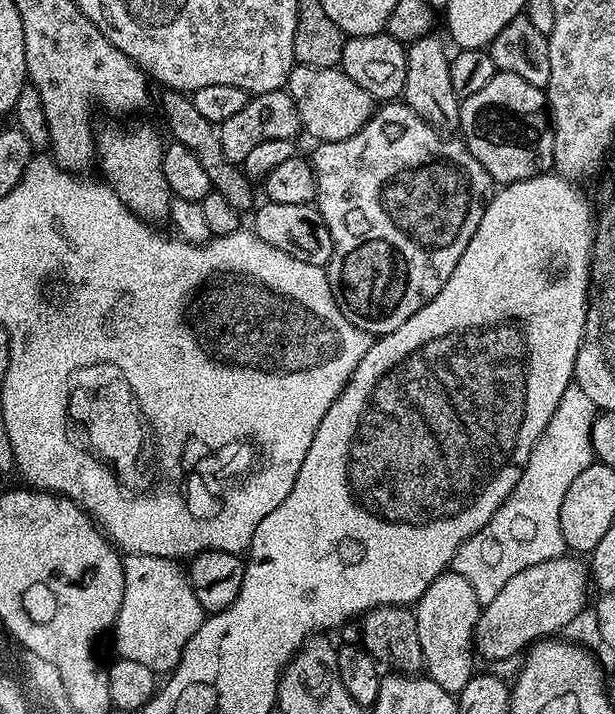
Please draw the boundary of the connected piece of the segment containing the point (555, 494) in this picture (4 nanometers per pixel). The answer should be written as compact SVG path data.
M570 386L562 394L550 422L544 428L543 434L532 448L530 458L514 486L514 490L498 506L498 510L490 518L486 526L482 526L480 532L474 533L470 539L464 540L460 549L456 551L450 565L451 571L457 572L466 581L470 582L477 592L477 598L481 605L490 603L498 598L498 590L514 578L514 574L522 574L530 566L538 566L538 562L546 562L550 558L548 552L548 527L559 525L560 507L562 498L566 498L566 490L570 490L570 482L586 470L594 462L592 455L592 424L596 420L598 409L595 404L586 398L582 389Z

